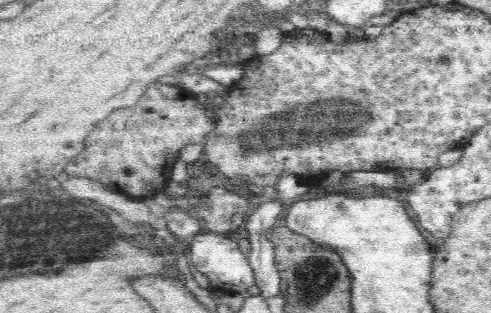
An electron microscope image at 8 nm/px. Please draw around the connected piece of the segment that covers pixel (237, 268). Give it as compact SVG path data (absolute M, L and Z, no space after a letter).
M203 231L195 236L190 243L191 262L199 272L205 274L210 288L225 293L241 293L254 291L255 277L249 264L248 255L241 252L238 242L229 239L229 236Z

